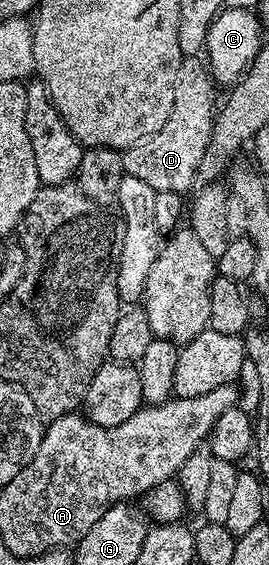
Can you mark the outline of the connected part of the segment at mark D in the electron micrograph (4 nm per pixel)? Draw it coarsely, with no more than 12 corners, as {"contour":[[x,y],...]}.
{"contour":[[185,57],[169,121],[122,152],[155,192],[190,192],[214,127],[208,64]]}

